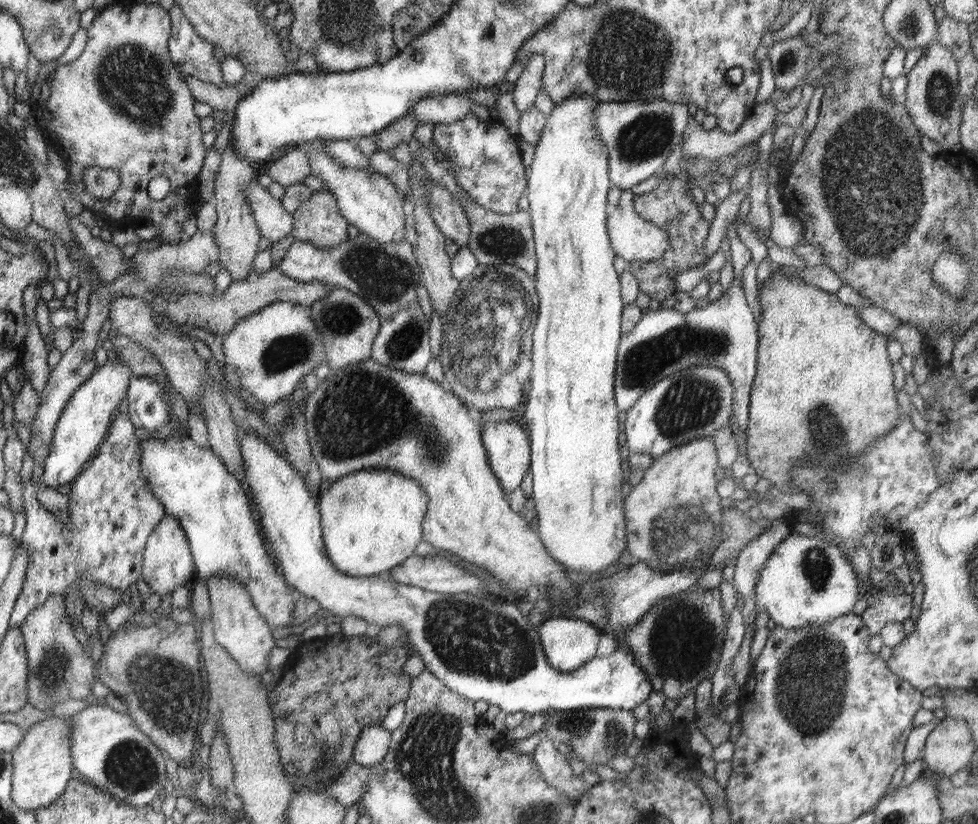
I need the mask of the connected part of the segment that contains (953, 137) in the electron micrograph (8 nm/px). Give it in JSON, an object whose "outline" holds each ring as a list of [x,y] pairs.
{"outline":[[[937,39],[934,44],[930,45],[928,50],[914,68],[907,74],[906,102],[905,108],[908,111],[915,128],[922,136],[927,136],[937,142],[942,150],[946,149],[949,153],[956,148],[959,148],[960,126],[962,124],[962,100],[958,91],[959,84],[959,68],[958,63],[952,55],[952,51],[942,46],[942,43]]]}

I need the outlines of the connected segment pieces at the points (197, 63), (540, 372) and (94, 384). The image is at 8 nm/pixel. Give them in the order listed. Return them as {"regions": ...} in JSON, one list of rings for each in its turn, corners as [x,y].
{"regions":[[[[174,4],[169,14],[172,19],[170,58],[177,64],[182,75],[226,89],[228,85],[222,78],[219,62],[213,54],[214,46],[198,36],[178,5]]],[[[570,96],[570,98],[566,98],[566,101],[562,101],[559,103],[555,103],[555,108],[548,115],[548,122],[546,122],[546,126],[544,126],[543,134],[540,134],[539,141],[535,144],[535,151],[532,164],[530,164],[530,174],[528,174],[528,186],[526,197],[528,197],[528,202],[530,203],[530,207],[528,212],[531,216],[531,223],[533,228],[533,239],[535,240],[535,253],[537,260],[537,269],[535,275],[535,289],[537,290],[537,297],[539,298],[539,315],[536,319],[536,327],[533,331],[533,345],[531,348],[531,361],[533,362],[531,373],[530,373],[530,390],[528,390],[528,397],[524,401],[524,408],[520,408],[519,419],[522,424],[526,424],[527,433],[530,441],[530,450],[531,450],[531,461],[529,466],[529,471],[531,472],[531,477],[533,478],[533,491],[532,498],[534,499],[534,506],[536,509],[537,517],[534,522],[534,529],[537,531],[540,540],[542,540],[542,544],[544,547],[548,549],[548,554],[554,558],[554,561],[558,562],[558,564],[562,564],[564,569],[568,570],[576,570],[582,573],[588,573],[592,575],[594,578],[600,578],[600,576],[605,576],[604,572],[610,568],[610,566],[614,566],[616,562],[619,562],[620,557],[626,548],[628,548],[627,544],[627,532],[626,532],[626,517],[624,514],[624,501],[622,500],[622,459],[620,458],[620,446],[618,445],[618,434],[620,434],[620,410],[615,401],[614,396],[614,383],[615,383],[615,372],[617,365],[617,352],[619,349],[619,344],[622,337],[622,328],[621,328],[621,316],[623,313],[624,303],[621,297],[621,284],[619,281],[618,272],[614,269],[614,265],[612,264],[615,252],[611,245],[611,240],[607,231],[607,195],[613,185],[609,180],[609,150],[607,146],[602,142],[600,136],[598,136],[598,132],[596,132],[596,126],[594,126],[594,114],[592,111],[596,109],[599,101],[596,98],[592,98],[592,96]]],[[[121,360],[114,363],[106,361],[98,365],[92,376],[76,389],[56,423],[51,449],[43,466],[41,484],[56,488],[76,480],[84,464],[92,461],[96,450],[104,444],[114,414],[118,412],[122,398],[127,395],[126,388],[129,388],[130,380],[132,373],[126,363]]]]}

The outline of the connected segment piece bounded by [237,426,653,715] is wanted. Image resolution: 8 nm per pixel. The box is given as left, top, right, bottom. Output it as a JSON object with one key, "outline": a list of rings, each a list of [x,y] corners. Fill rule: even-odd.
{"outline":[[[238,426],[238,442],[241,446],[245,477],[248,481],[250,495],[253,494],[254,508],[258,510],[261,531],[272,549],[284,575],[286,583],[294,588],[297,595],[316,601],[320,608],[326,609],[334,617],[355,616],[366,620],[367,624],[376,624],[385,631],[390,625],[401,626],[413,650],[412,654],[420,656],[426,669],[436,675],[450,690],[457,691],[462,698],[478,702],[484,700],[489,705],[498,706],[508,714],[524,712],[526,715],[543,713],[559,709],[575,708],[616,708],[633,710],[646,702],[652,683],[636,663],[633,653],[627,646],[617,646],[610,654],[591,658],[585,666],[570,673],[556,671],[548,663],[541,648],[539,632],[524,618],[524,614],[514,604],[496,604],[488,602],[483,595],[440,594],[422,590],[421,587],[402,585],[388,578],[387,574],[374,577],[356,578],[338,571],[325,549],[324,532],[321,528],[320,502],[318,496],[308,490],[302,475],[287,461],[286,455],[278,454],[260,434]]]}

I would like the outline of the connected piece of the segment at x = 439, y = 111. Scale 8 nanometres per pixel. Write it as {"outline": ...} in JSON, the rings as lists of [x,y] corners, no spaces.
{"outline":[[[442,94],[432,98],[424,98],[413,106],[410,114],[420,123],[450,123],[462,120],[466,116],[474,116],[471,112],[474,102],[456,94]]]}

